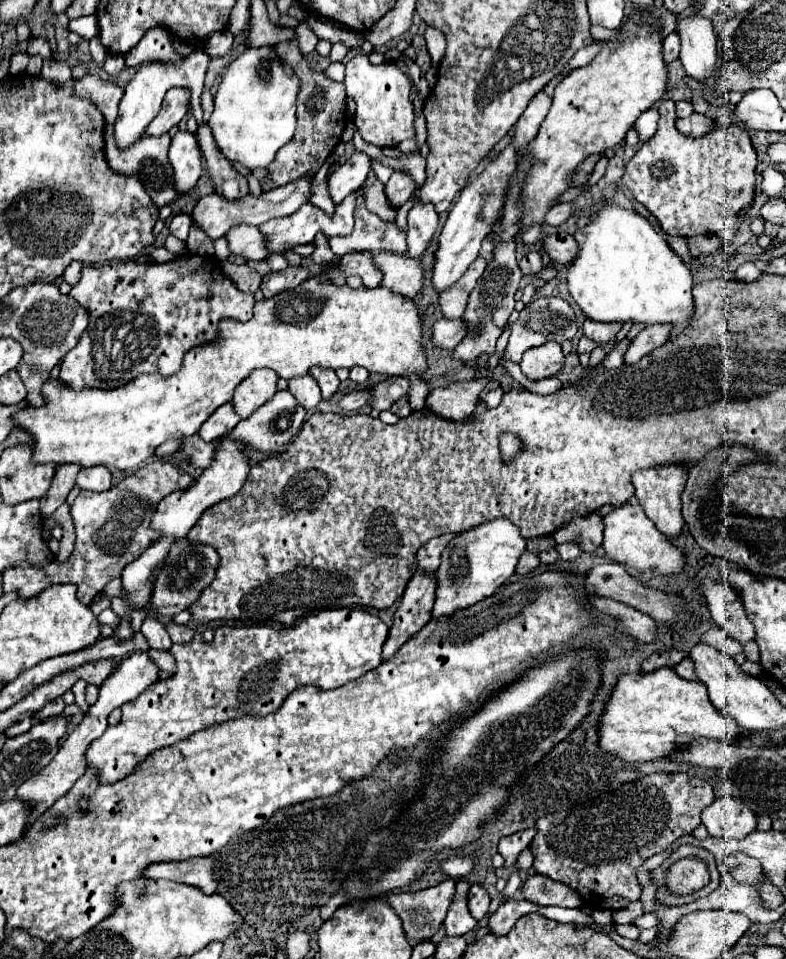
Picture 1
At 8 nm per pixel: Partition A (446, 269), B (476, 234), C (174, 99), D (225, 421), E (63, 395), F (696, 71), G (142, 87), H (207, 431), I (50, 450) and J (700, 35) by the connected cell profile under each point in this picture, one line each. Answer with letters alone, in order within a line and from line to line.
A B
C
D H
E I
F J
G

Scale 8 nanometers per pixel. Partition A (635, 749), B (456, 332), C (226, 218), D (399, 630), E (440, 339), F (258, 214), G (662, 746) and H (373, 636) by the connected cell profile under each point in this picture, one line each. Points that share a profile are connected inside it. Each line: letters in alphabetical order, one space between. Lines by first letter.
A G
B E
C F
D
H

